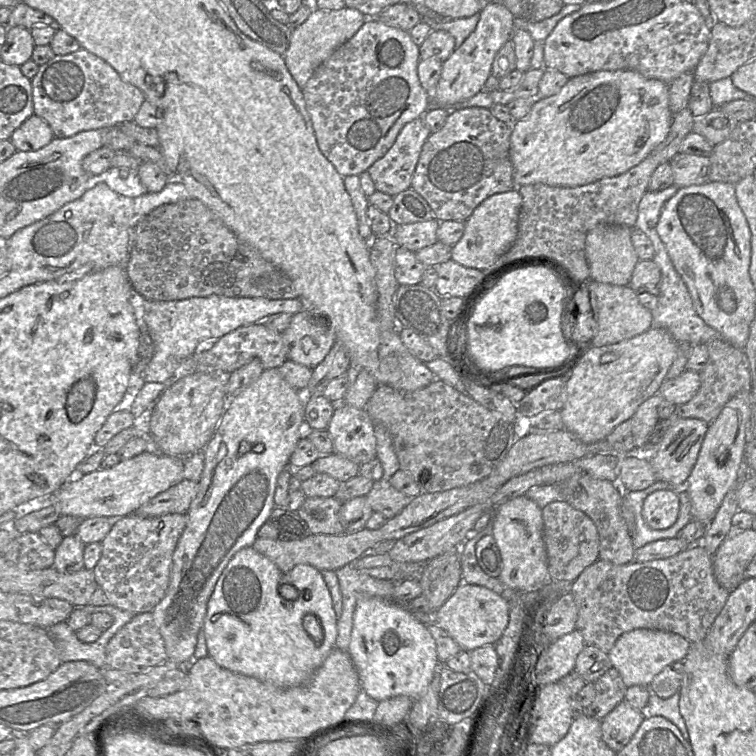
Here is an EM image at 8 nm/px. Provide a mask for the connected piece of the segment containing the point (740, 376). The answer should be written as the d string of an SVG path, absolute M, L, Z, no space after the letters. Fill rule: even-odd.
M714 339L705 344L708 348L709 359L700 372L700 387L690 401L676 406L675 419L696 418L710 424L719 416L731 398L739 392L751 390L749 361L744 350L732 346L724 339Z

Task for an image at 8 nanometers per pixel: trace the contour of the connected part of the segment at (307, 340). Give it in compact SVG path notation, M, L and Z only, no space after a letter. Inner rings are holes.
M301 310L282 333L287 359L314 369L336 342L330 322L323 316Z

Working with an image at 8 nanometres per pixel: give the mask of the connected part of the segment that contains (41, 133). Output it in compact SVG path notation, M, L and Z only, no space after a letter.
M37 115L30 116L9 139L17 151L37 151L54 138L49 124Z

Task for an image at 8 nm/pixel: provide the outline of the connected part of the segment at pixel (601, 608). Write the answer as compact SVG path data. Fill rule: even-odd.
M696 543L675 556L647 562L632 561L616 565L608 560L597 559L573 581L571 593L578 612L575 629L582 634L586 645L594 645L608 653L620 635L637 628L669 631L683 636L689 642L701 642L731 592L721 587L715 579L713 555L701 543Z

